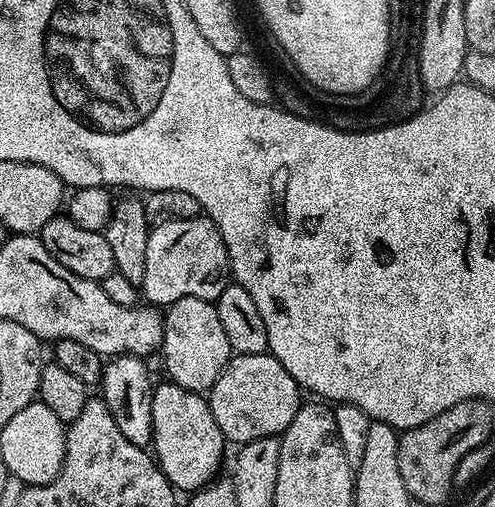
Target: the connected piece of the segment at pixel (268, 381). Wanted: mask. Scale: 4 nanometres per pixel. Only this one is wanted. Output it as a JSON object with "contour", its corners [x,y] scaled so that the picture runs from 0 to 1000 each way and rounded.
{"contour":[[[543,694],[473,698],[465,716],[444,734],[436,757],[420,771],[428,821],[436,821],[436,836],[444,836],[444,852],[465,876],[568,860],[582,844],[582,836],[590,836],[590,821],[598,821],[604,801],[612,799],[614,785],[608,781],[612,783],[598,750],[590,750],[590,742],[582,742],[574,718],[566,718],[566,710],[558,710],[554,700]]]}

